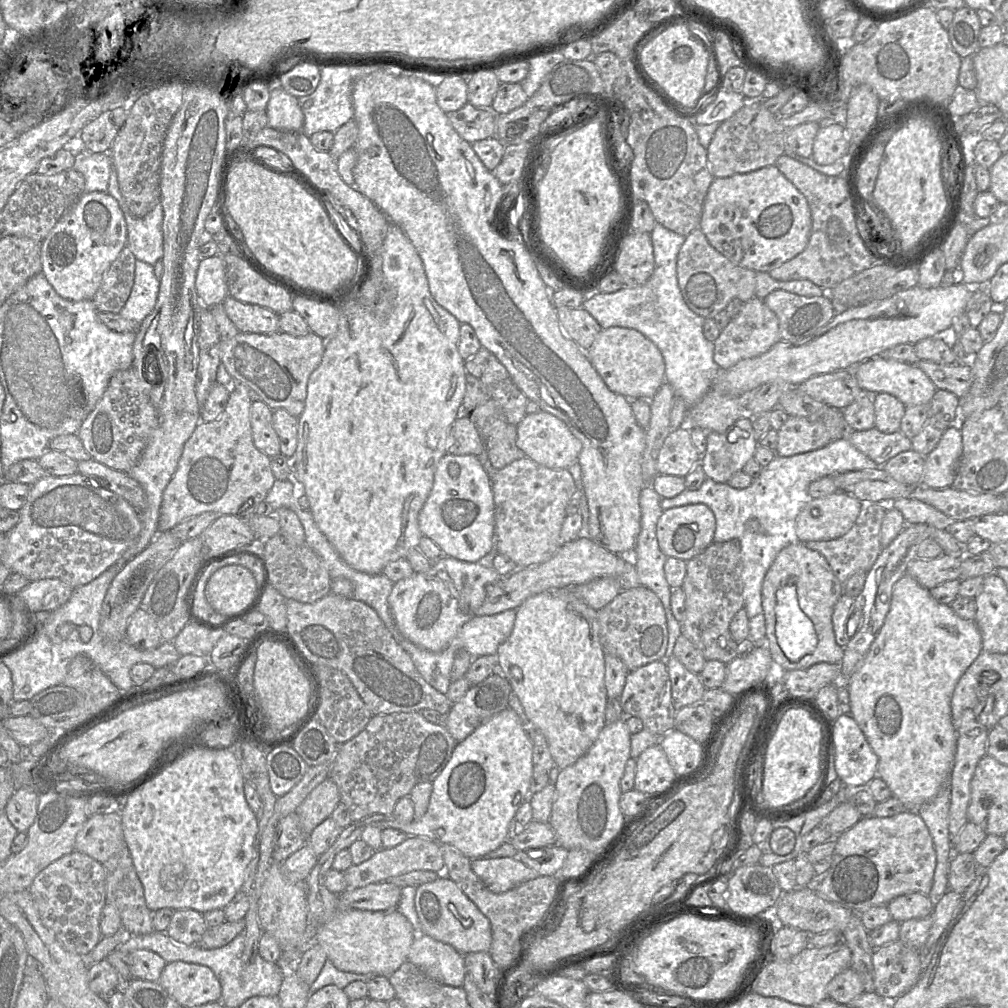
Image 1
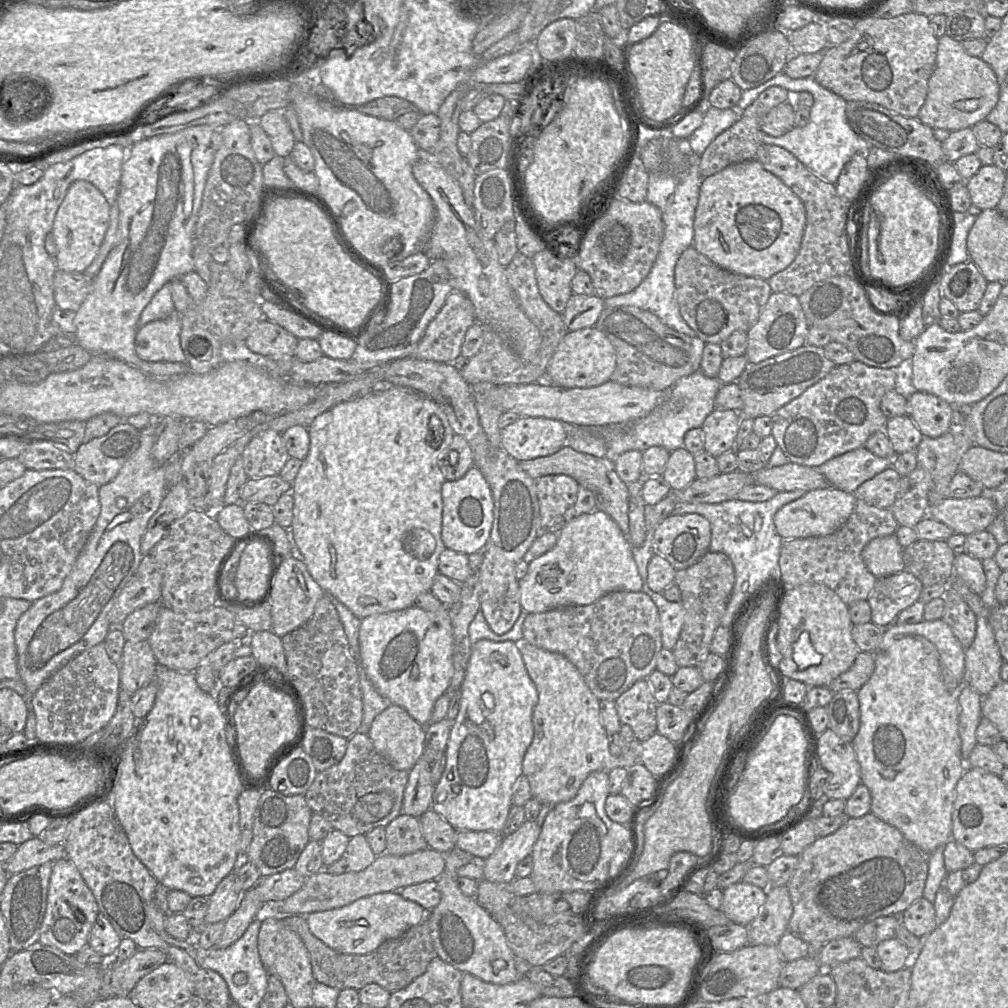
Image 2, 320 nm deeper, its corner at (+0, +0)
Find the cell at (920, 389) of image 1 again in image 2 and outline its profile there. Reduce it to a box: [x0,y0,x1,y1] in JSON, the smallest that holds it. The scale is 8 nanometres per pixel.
[908,391,951,438]

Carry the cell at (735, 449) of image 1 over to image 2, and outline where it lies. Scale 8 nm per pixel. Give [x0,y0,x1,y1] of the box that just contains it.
[702,408,741,457]

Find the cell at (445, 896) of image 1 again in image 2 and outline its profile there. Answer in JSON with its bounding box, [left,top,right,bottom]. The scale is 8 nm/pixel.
[426,873,521,984]

